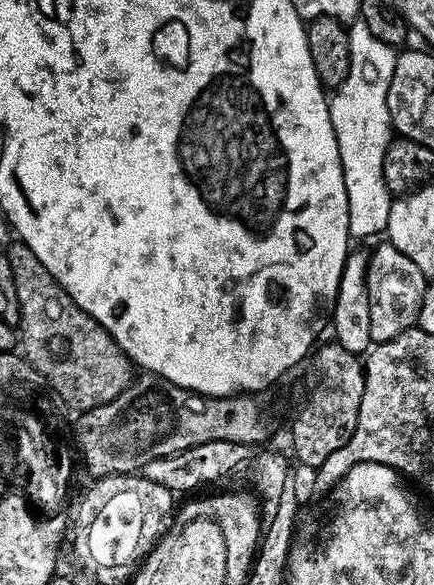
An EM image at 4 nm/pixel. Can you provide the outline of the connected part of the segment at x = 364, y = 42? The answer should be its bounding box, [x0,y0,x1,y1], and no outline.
[329,19,398,238]

